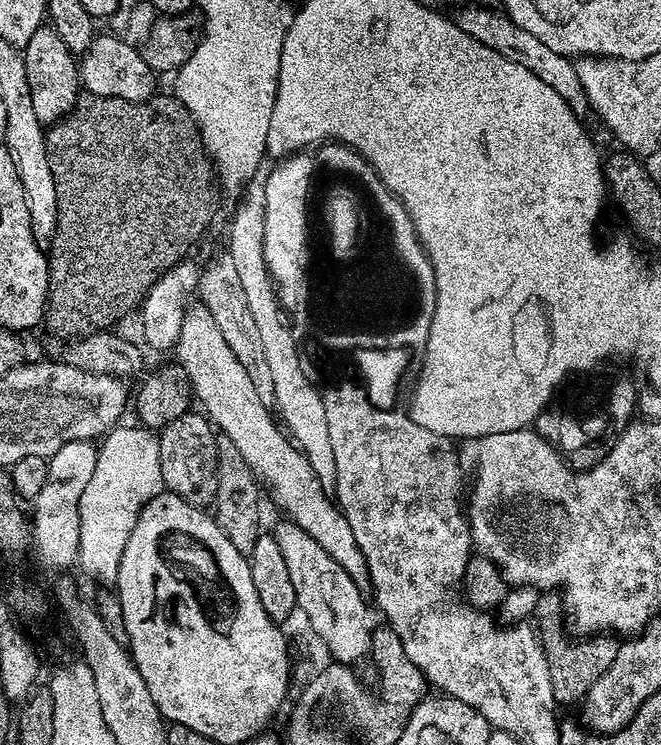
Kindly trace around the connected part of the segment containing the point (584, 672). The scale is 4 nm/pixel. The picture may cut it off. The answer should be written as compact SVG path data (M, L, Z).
M548 590L540 595L531 619L534 621L542 650L546 654L546 662L550 666L550 686L554 686L554 698L557 705L572 704L575 700L576 703L583 701L590 686L594 686L594 682L598 682L598 678L602 678L602 674L610 670L614 657L618 655L621 641L612 634L573 638L566 627L562 597L556 590Z

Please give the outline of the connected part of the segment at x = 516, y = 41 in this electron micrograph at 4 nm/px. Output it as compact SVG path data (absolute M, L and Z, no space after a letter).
M473 6L462 9L458 14L455 13L454 19L463 32L470 34L470 38L482 42L482 46L490 46L490 50L502 54L502 58L511 58L518 62L518 66L526 66L526 70L538 74L538 78L542 78L546 86L554 86L554 90L562 94L562 98L568 103L570 110L574 110L576 116L583 117L589 111L582 82L578 82L575 63L569 57L550 50L550 46L543 44L539 38L534 38L534 34L522 30L503 11Z

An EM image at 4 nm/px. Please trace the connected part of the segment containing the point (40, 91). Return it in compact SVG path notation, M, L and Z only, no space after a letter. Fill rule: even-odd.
M42 26L32 35L30 42L26 42L22 49L22 55L26 66L26 82L30 82L34 114L38 114L40 124L51 126L72 110L81 95L82 72L77 57L50 26Z

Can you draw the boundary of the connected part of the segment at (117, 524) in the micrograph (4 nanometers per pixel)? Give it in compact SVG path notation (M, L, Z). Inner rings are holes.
M117 426L99 441L94 475L86 490L82 490L78 568L96 580L115 581L122 550L130 542L130 530L134 530L142 506L165 491L157 433L135 427Z

